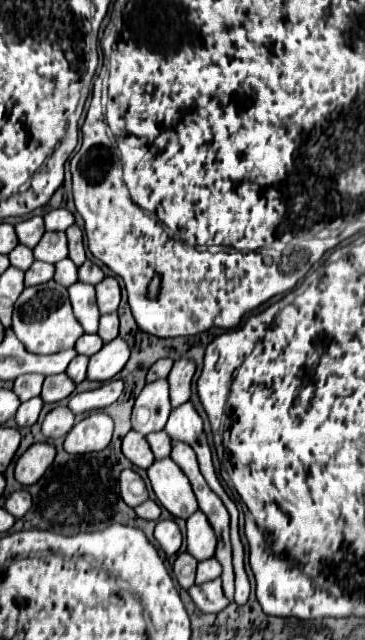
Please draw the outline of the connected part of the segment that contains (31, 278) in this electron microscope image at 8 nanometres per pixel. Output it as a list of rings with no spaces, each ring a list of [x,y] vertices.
[[[34,262],[32,268],[28,268],[26,272],[26,286],[36,286],[36,284],[44,284],[48,280],[54,278],[54,264],[48,262]]]

